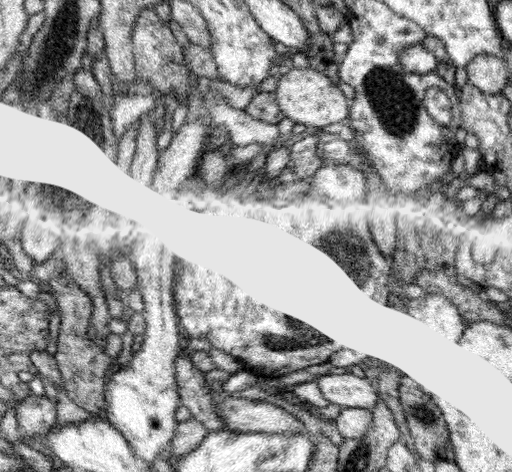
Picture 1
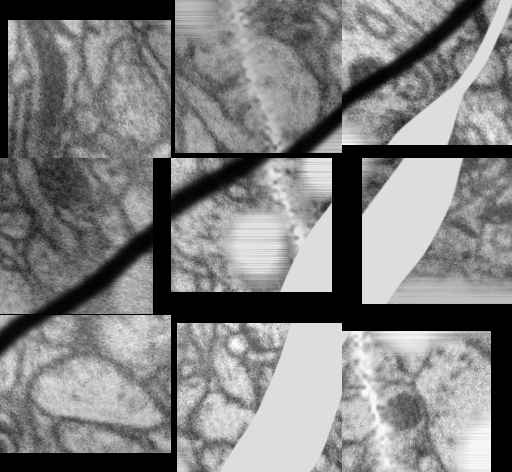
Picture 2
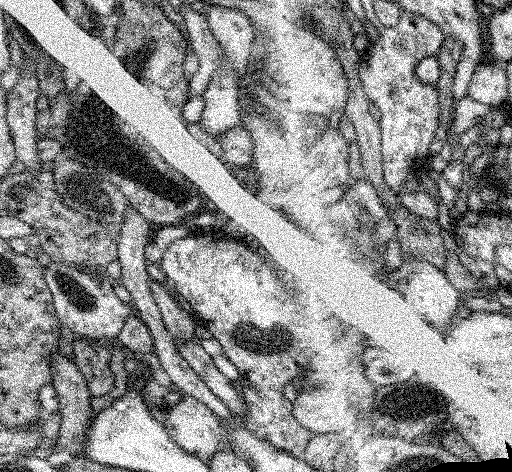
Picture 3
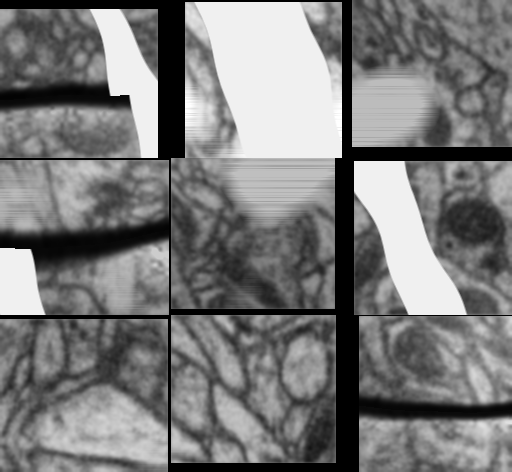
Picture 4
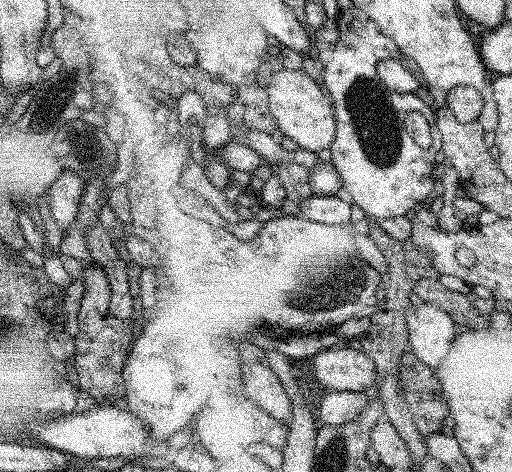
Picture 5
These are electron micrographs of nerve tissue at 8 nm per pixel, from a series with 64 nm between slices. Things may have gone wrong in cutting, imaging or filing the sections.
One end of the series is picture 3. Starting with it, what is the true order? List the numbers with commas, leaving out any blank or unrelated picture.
3, 4, 2, 1, 5

